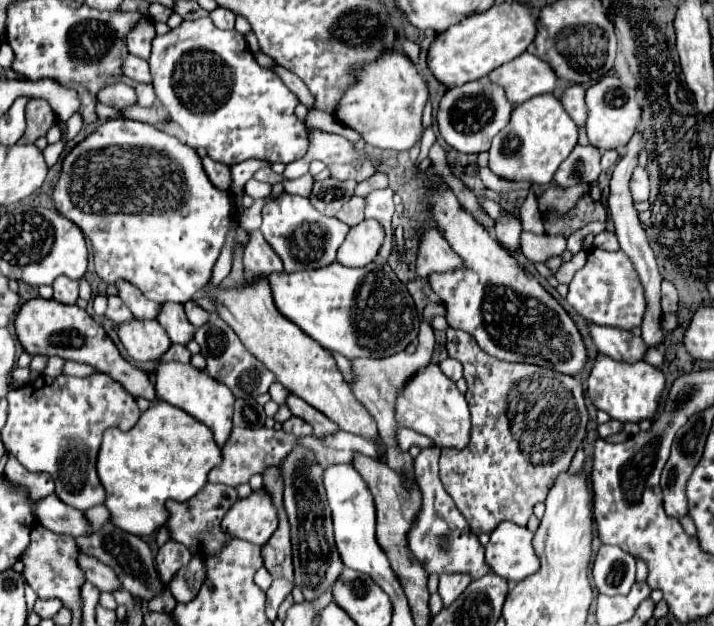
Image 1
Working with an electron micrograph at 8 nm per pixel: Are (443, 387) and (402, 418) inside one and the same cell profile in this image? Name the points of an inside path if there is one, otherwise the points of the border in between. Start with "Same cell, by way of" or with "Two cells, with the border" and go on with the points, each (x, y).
Same cell, by way of (442, 389)

